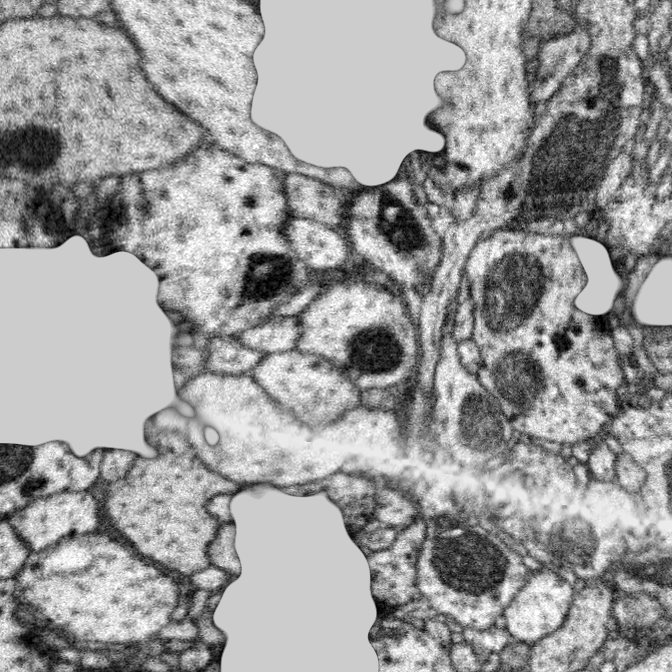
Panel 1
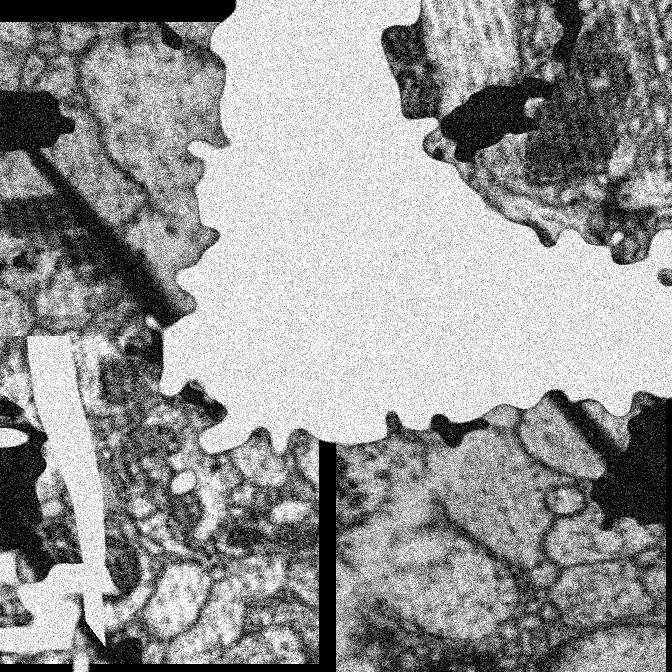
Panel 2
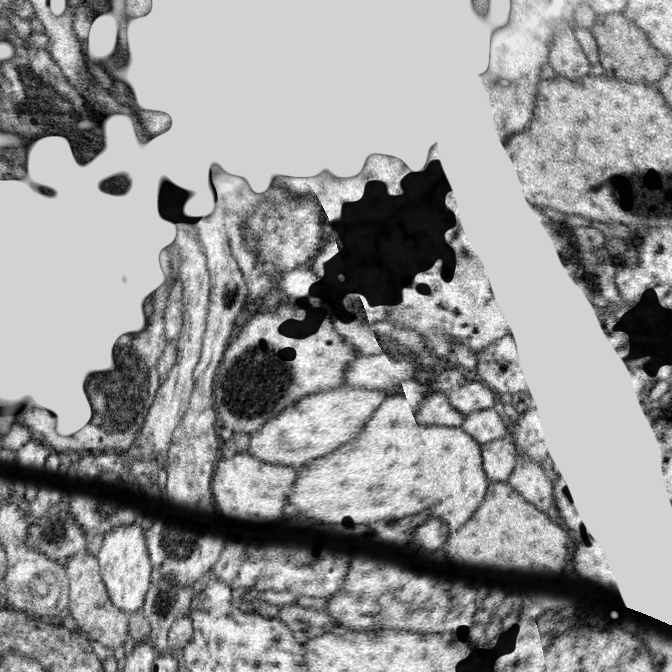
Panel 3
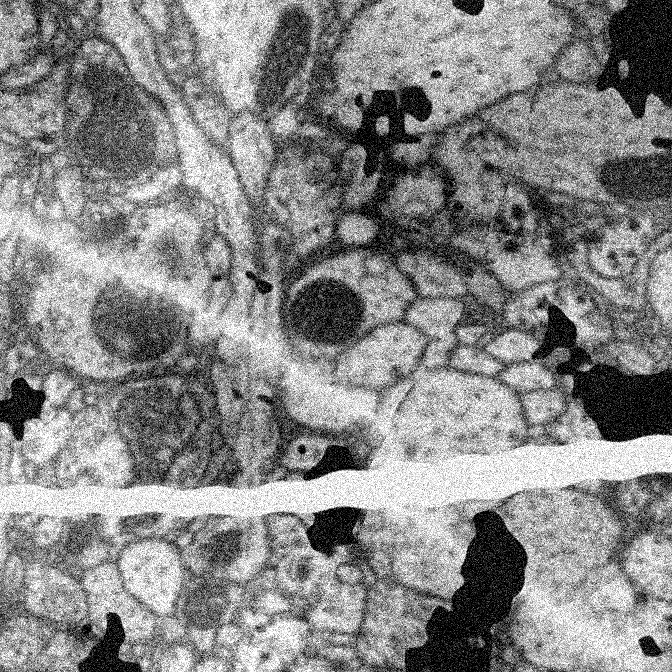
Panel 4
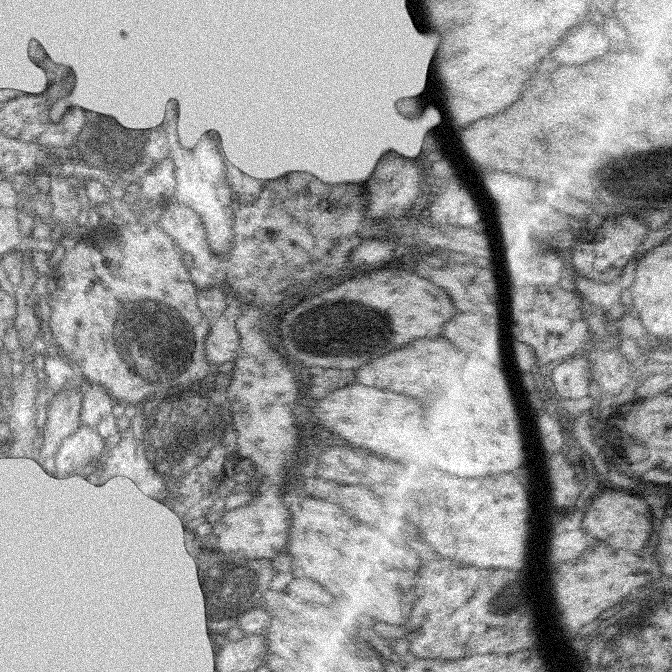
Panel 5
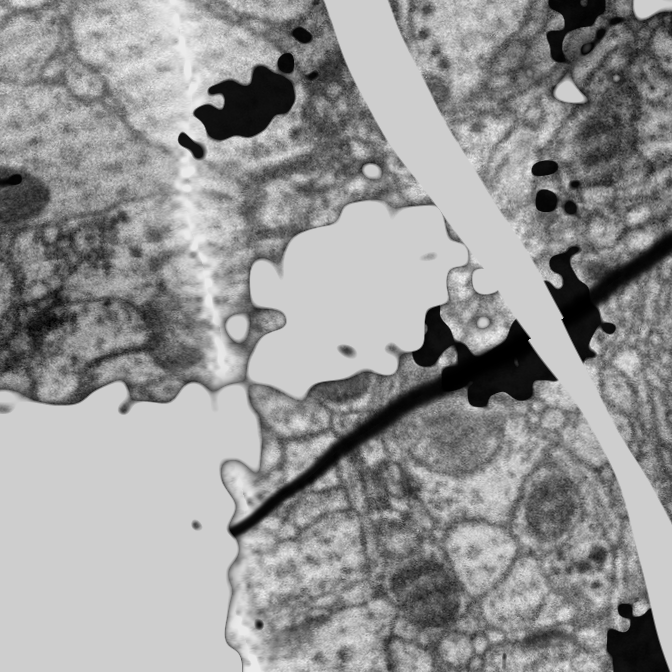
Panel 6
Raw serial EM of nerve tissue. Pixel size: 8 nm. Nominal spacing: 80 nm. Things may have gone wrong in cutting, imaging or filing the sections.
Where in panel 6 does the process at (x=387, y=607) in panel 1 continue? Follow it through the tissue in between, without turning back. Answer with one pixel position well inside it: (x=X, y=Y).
(x=330, y=555)

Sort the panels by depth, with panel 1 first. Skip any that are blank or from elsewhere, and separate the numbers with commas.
1, 2, 3, 4, 5, 6

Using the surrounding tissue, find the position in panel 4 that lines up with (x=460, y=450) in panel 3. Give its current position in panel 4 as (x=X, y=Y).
(x=485, y=396)

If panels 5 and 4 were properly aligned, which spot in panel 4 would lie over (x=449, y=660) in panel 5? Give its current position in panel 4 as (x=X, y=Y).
(x=394, y=670)

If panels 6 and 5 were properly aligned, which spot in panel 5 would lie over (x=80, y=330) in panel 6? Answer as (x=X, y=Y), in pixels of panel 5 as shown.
(x=560, y=317)

